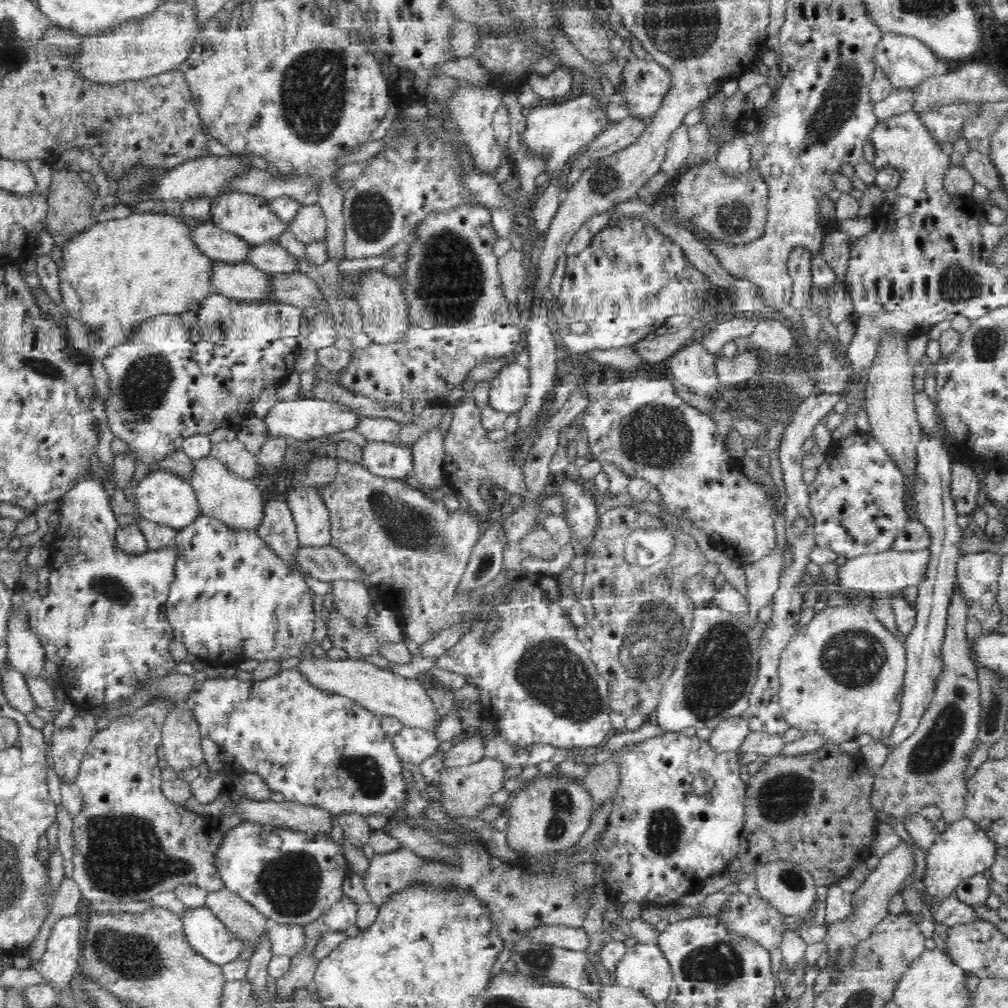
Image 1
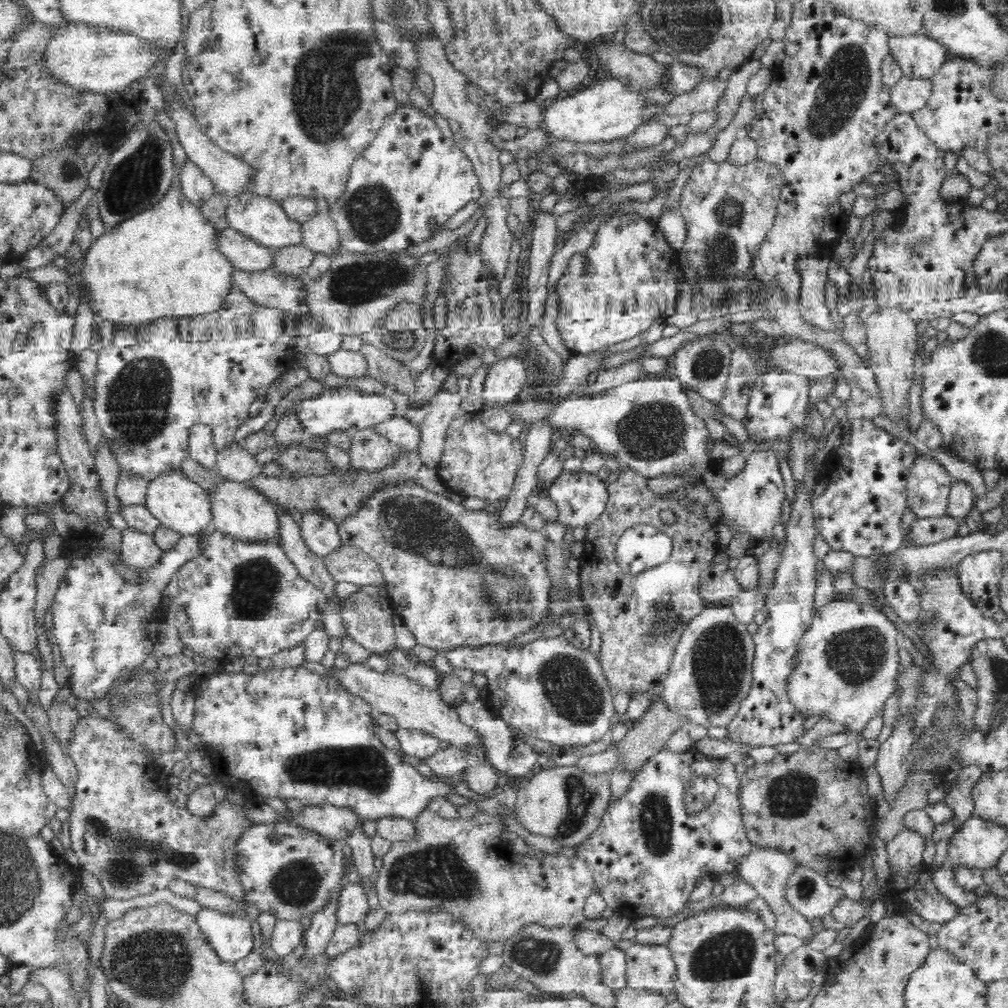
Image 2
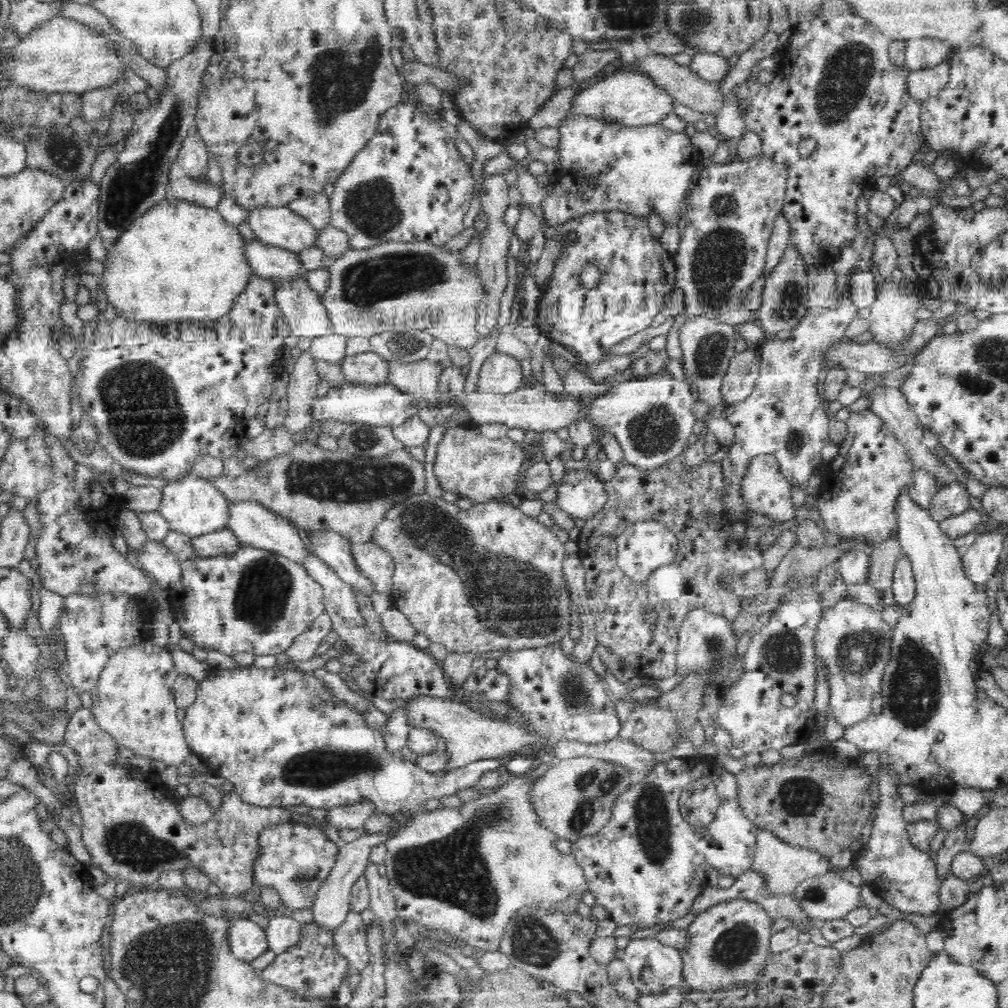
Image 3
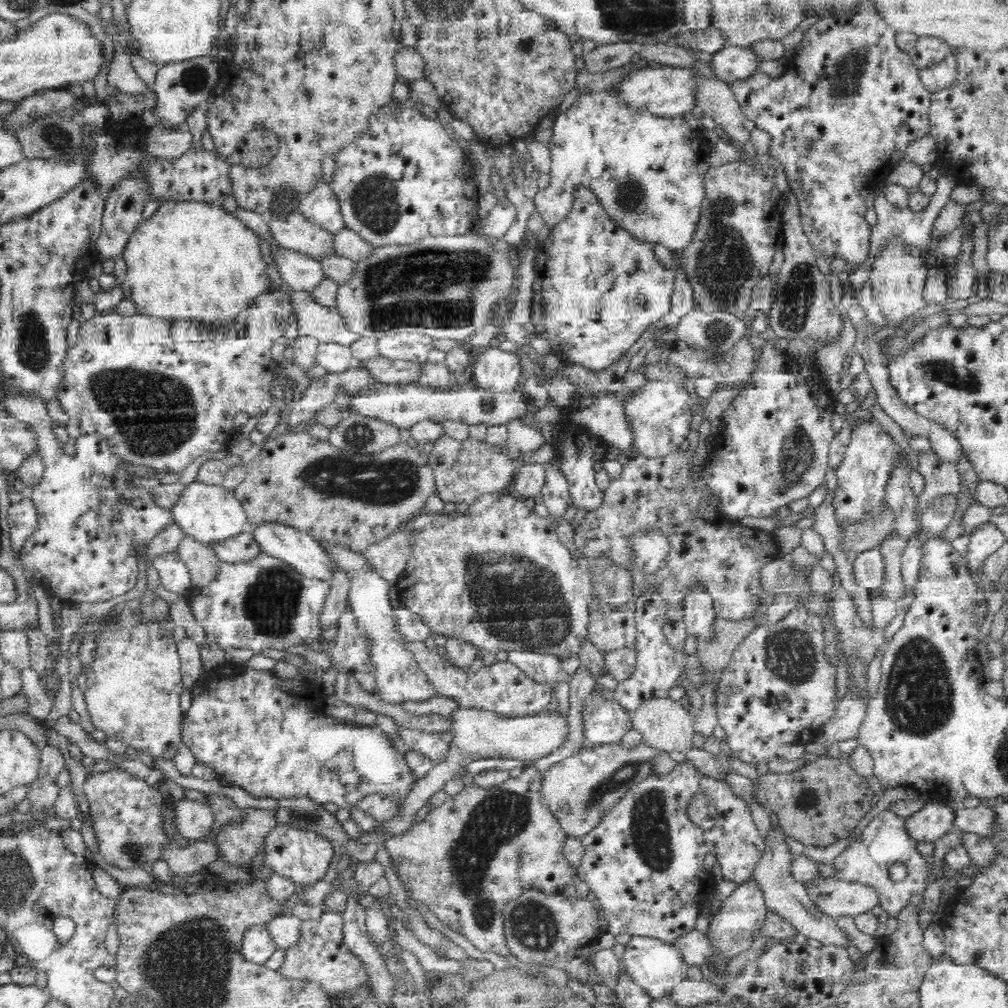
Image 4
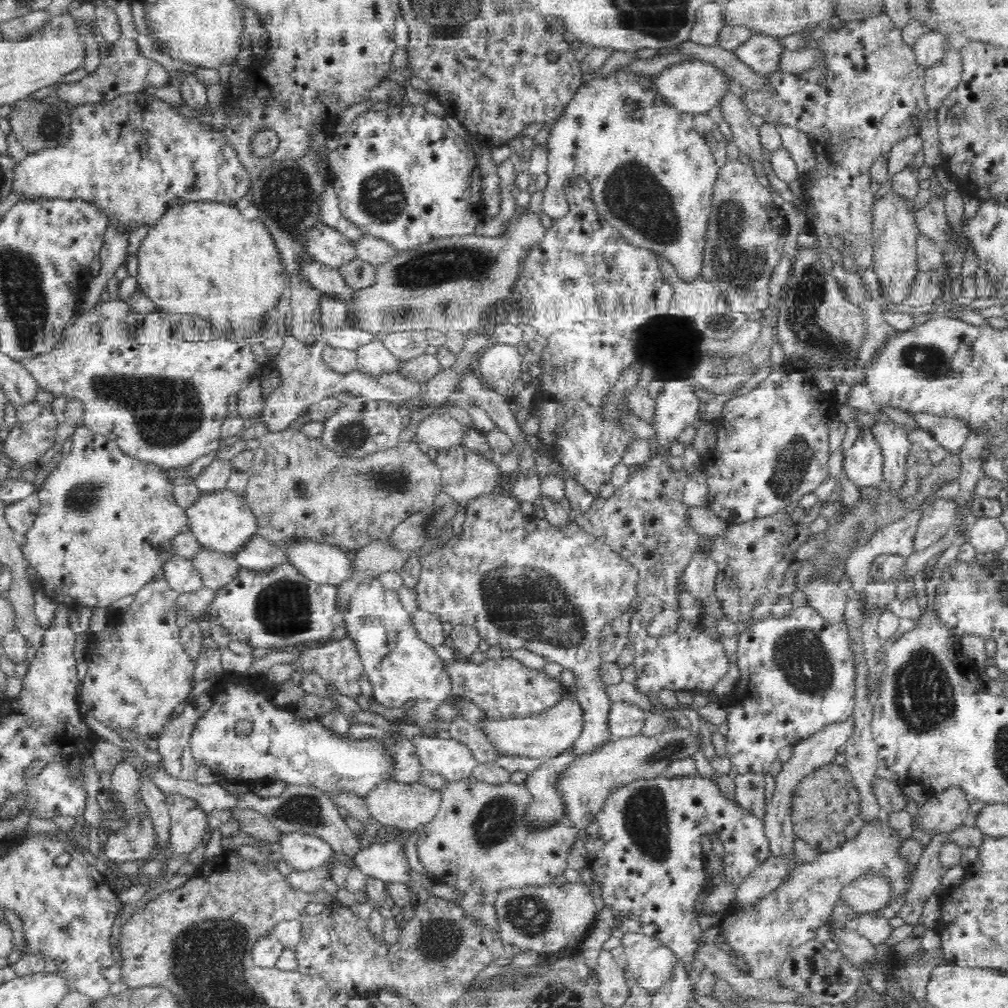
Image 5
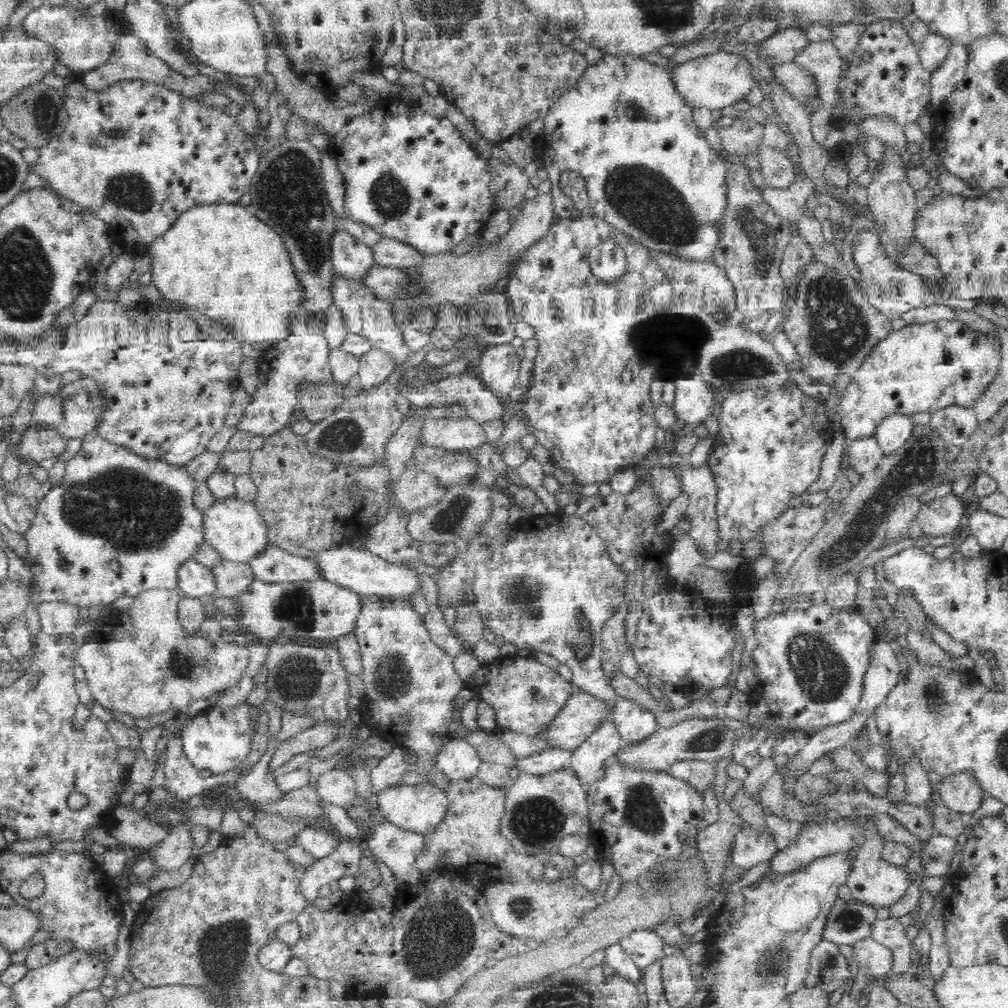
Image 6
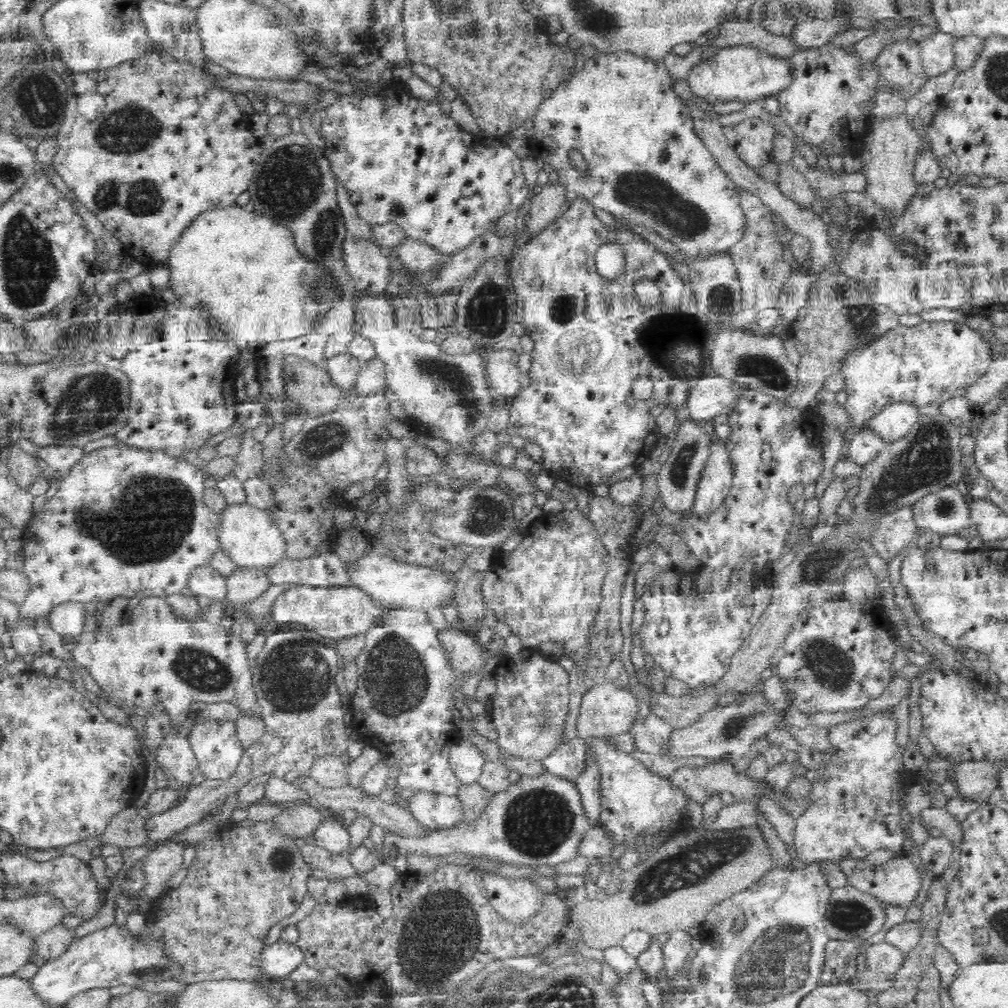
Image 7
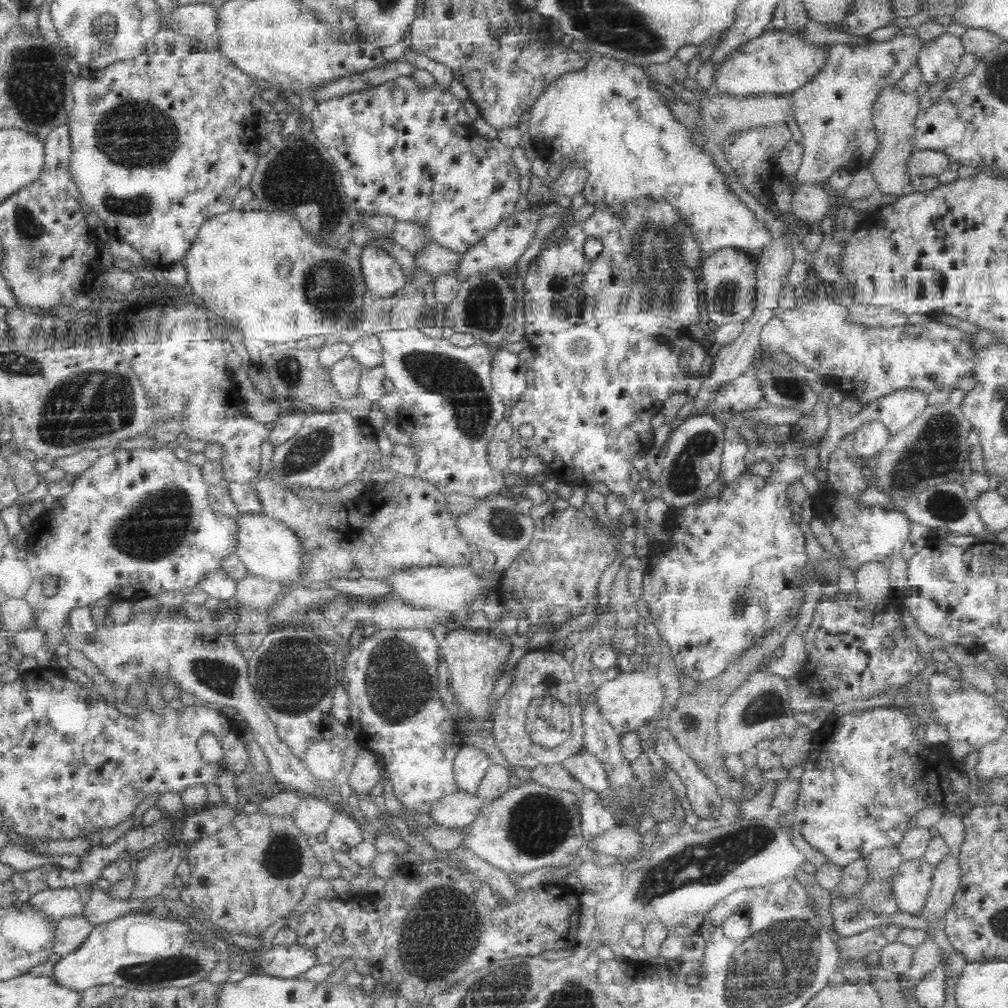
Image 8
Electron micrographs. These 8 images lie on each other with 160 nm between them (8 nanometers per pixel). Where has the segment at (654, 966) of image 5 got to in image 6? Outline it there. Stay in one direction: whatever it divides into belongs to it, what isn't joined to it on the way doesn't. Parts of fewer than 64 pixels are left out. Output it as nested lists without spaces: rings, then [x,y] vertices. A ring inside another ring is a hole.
[[[637,930],[621,938],[619,943],[626,954],[640,967],[641,973],[651,962],[664,956],[663,940],[656,931]]]

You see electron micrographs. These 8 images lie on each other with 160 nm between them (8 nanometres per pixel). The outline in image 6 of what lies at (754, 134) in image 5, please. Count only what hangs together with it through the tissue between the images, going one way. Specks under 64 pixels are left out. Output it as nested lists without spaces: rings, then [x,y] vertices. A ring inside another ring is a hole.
[[[764,144],[760,146],[760,151],[758,159],[766,184],[782,189],[790,188],[796,182],[798,173],[787,154]]]

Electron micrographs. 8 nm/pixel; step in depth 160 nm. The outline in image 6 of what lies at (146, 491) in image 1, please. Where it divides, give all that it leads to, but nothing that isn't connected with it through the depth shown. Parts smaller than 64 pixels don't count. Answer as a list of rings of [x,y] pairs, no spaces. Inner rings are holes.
[[[237,497],[217,500],[217,504],[204,511],[203,516],[205,543],[210,544],[222,555],[223,560],[249,564],[256,556],[260,556],[272,546],[268,526],[252,502],[239,500]]]

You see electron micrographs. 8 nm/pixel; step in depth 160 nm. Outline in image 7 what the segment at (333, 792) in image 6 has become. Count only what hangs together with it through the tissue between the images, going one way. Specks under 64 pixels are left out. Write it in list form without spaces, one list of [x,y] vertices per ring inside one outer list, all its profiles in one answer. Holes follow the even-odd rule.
[[[324,753],[310,767],[309,774],[327,788],[342,788],[348,785],[347,767],[340,755]]]

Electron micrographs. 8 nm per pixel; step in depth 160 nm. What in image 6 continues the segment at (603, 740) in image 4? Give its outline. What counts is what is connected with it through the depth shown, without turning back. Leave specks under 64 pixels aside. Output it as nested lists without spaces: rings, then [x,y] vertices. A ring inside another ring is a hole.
[[[622,696],[615,699],[612,721],[626,745],[642,743],[660,728],[655,714]]]

